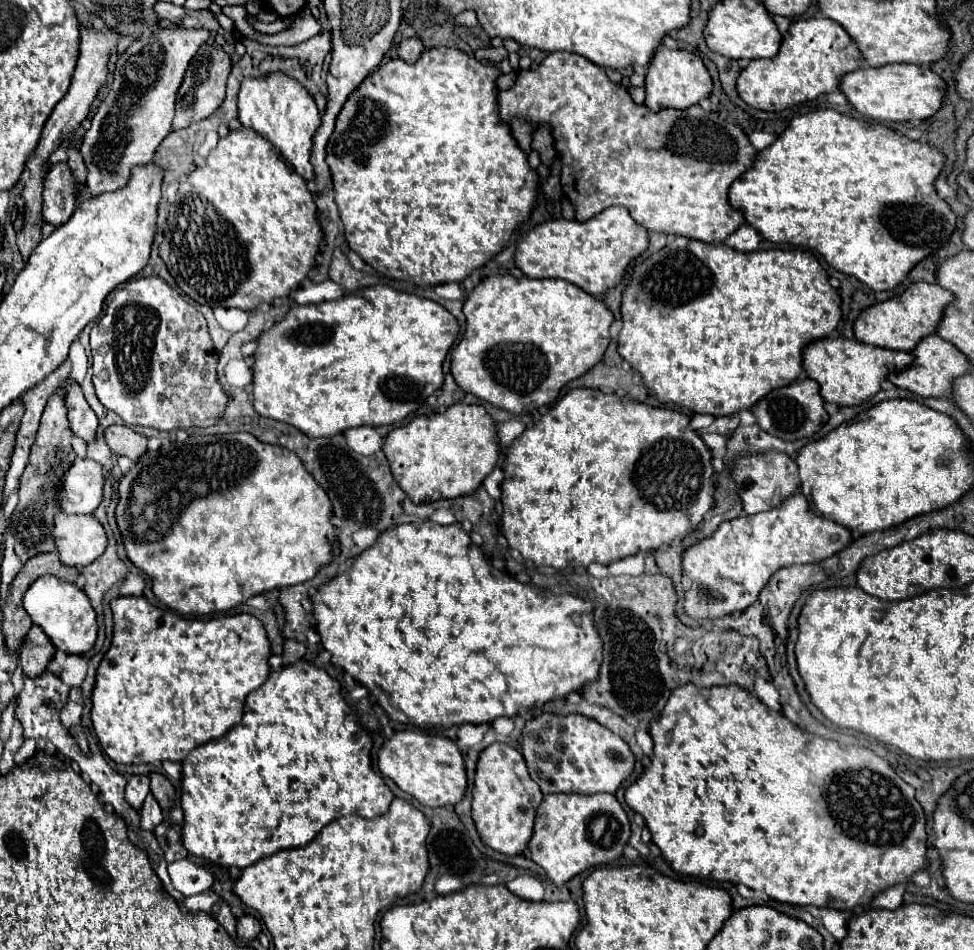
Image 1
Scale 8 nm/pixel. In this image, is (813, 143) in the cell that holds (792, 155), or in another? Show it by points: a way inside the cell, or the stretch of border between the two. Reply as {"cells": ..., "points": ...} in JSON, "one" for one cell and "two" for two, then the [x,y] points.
{"cells":"one","points":[[806,144]]}

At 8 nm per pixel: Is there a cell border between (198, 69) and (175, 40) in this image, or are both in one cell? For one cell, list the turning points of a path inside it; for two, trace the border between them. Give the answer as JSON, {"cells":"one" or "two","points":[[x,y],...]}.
{"cells":"two","points":[[172,131],[177,92],[181,87],[191,60],[199,51],[199,48],[206,44]]}

